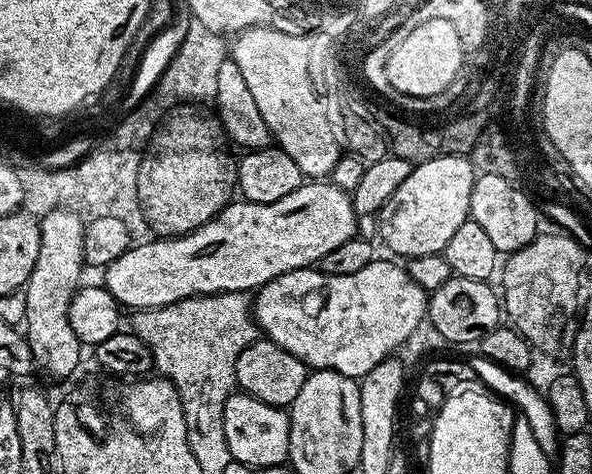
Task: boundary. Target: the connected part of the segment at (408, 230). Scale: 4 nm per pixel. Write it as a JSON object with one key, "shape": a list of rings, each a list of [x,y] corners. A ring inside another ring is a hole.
{"shape":[[[465,153],[445,154],[417,163],[408,180],[396,188],[392,200],[376,215],[387,248],[394,254],[403,254],[406,260],[443,253],[460,224],[470,218],[475,177],[476,169]]]}

